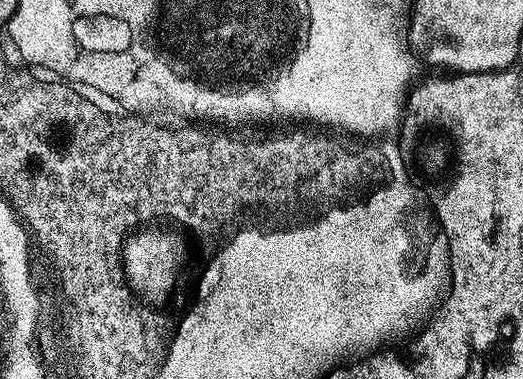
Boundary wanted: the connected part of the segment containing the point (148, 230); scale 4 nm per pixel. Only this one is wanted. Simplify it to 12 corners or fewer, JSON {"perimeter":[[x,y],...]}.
{"perimeter":[[170,227],[133,230],[122,247],[126,283],[165,306],[186,247]]}

